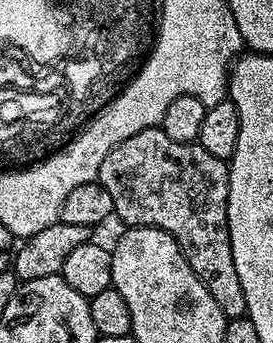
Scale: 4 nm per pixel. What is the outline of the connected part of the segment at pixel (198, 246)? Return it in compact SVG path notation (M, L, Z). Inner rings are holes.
M152 128L137 132L137 136L129 136L129 140L121 140L121 144L117 144L117 148L113 148L109 156L101 160L97 181L103 185L105 192L109 192L113 199L114 217L120 218L124 227L152 226L173 236L189 268L193 268L197 280L201 280L201 284L209 288L209 296L217 300L217 308L225 312L227 319L246 315L245 292L237 276L237 264L233 264L233 244L229 240L229 166L224 159L205 152L205 148L199 145L198 141L169 140L163 129Z

